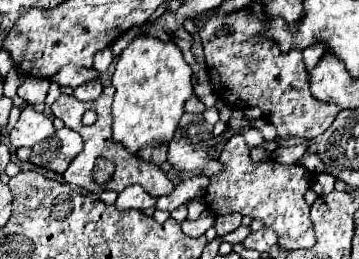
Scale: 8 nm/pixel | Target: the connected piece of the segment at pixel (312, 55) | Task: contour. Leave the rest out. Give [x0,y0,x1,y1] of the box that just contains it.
[302,47,324,73]

